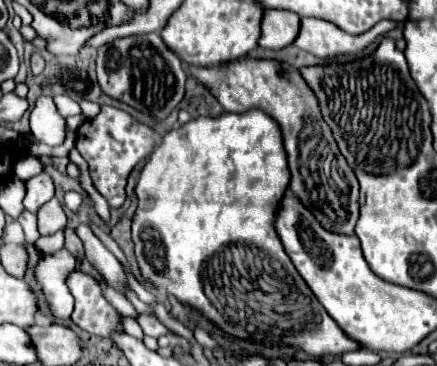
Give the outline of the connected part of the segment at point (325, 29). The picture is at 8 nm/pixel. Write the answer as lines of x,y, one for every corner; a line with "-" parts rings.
301,17
299,35
293,43
299,49
305,49
321,59
327,59
339,53
357,55
365,45
375,41
381,33
391,31
395,25
397,21
379,21
373,29
369,29
363,35
349,35
341,31
337,25
333,25
331,21
325,21
319,17

